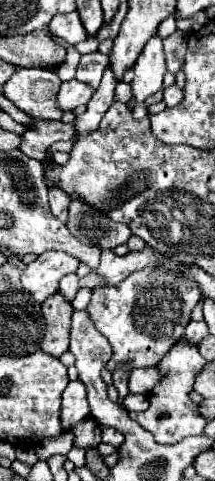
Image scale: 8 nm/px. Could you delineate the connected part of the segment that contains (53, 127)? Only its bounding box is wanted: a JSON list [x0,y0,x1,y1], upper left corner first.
[21,121,77,159]

